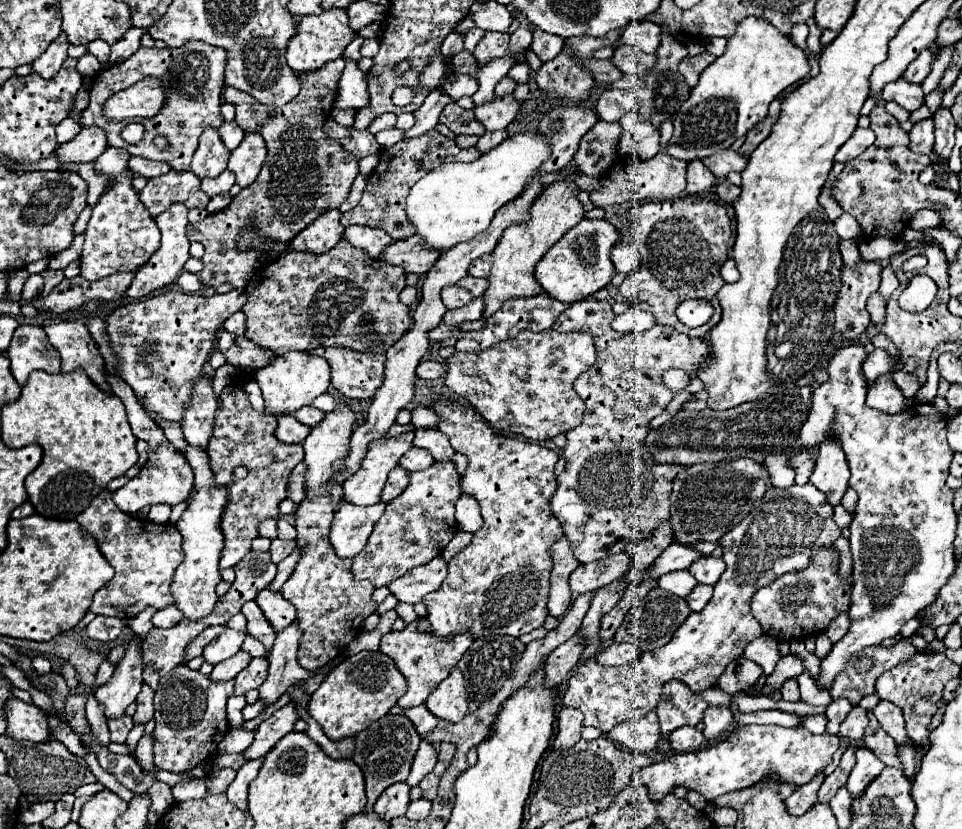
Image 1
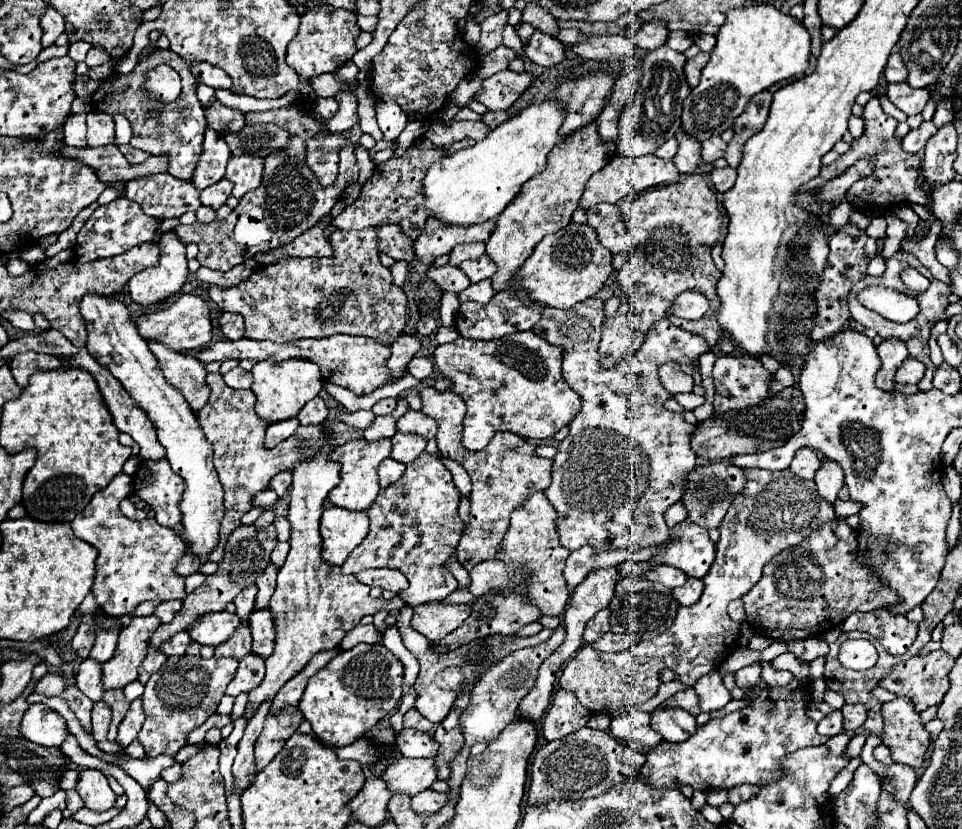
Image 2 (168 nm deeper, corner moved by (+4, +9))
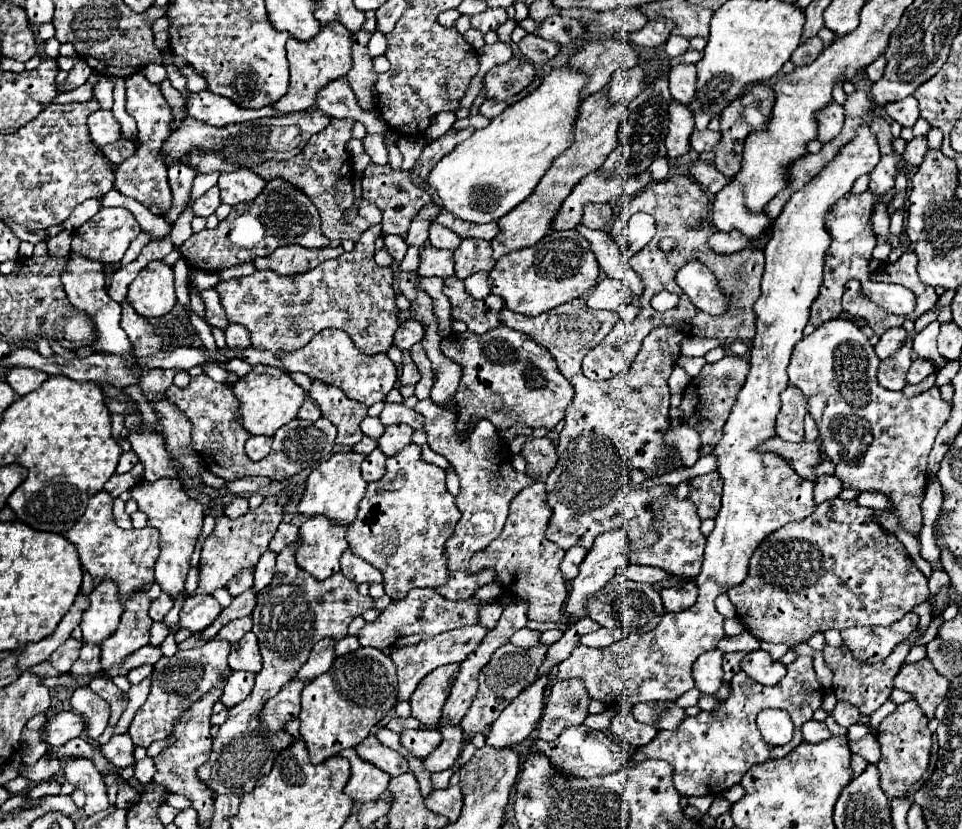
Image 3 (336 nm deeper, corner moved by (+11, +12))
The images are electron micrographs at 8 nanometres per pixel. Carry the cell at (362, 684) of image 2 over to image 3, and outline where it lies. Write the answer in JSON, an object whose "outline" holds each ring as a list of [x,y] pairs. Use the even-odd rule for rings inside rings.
{"outline":[[[359,648],[333,662],[331,670],[317,676],[301,692],[299,734],[305,742],[311,762],[321,764],[337,756],[343,748],[355,748],[375,724],[397,702],[397,674],[393,660],[375,648]]]}

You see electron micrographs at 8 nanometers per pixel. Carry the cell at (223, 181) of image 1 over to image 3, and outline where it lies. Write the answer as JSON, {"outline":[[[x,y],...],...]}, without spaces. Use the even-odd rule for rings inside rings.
{"outline":[[[215,186],[207,194],[203,194],[201,198],[197,198],[197,202],[193,202],[193,214],[207,218],[207,216],[215,214],[215,210],[219,208],[219,204],[221,204],[221,200],[219,200],[219,188]]]}

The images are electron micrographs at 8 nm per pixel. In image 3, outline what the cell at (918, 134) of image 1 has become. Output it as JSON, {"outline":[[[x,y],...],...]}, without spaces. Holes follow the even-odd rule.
{"outline":[[[913,138],[911,142],[907,142],[907,150],[905,150],[907,164],[911,168],[919,168],[925,158],[925,150],[927,150],[927,138]]]}

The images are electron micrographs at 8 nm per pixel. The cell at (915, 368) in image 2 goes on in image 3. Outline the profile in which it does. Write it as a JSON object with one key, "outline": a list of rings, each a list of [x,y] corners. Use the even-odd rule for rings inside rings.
{"outline":[[[915,360],[907,372],[907,382],[909,384],[919,384],[923,378],[927,378],[929,374],[935,374],[937,368],[933,366],[933,362],[927,360]]]}

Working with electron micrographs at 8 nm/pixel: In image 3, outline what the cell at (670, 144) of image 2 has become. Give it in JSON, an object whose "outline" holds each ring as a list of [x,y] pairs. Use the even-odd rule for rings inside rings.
{"outline":[[[657,158],[657,160],[653,160],[653,164],[649,166],[651,182],[659,182],[659,180],[665,180],[667,172],[669,172],[669,164],[667,164],[667,158]]]}

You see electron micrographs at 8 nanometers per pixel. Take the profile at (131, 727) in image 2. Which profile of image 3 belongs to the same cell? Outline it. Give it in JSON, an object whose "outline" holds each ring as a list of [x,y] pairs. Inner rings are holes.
{"outline":[[[129,734],[113,736],[105,746],[101,746],[103,756],[105,756],[113,766],[117,766],[117,768],[121,768],[121,770],[135,764],[133,750],[135,750],[135,746],[133,746]]]}

